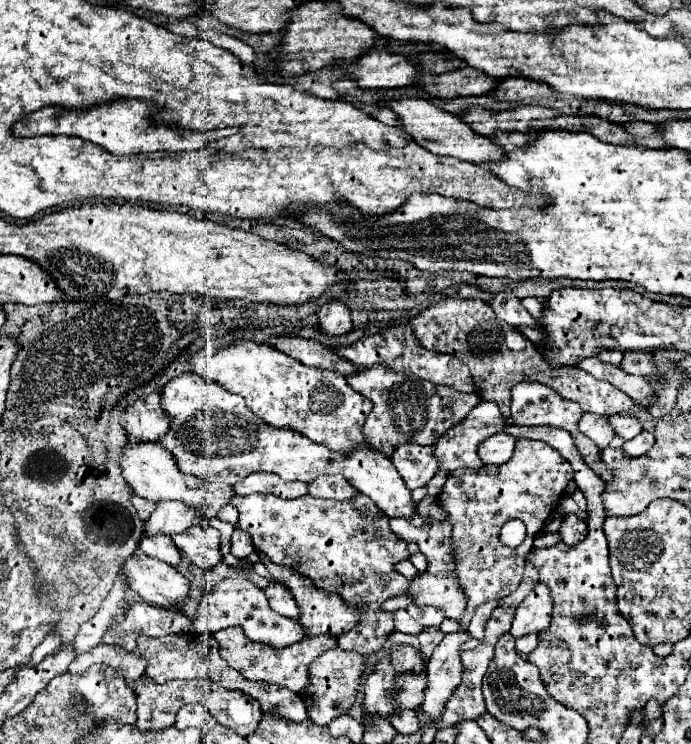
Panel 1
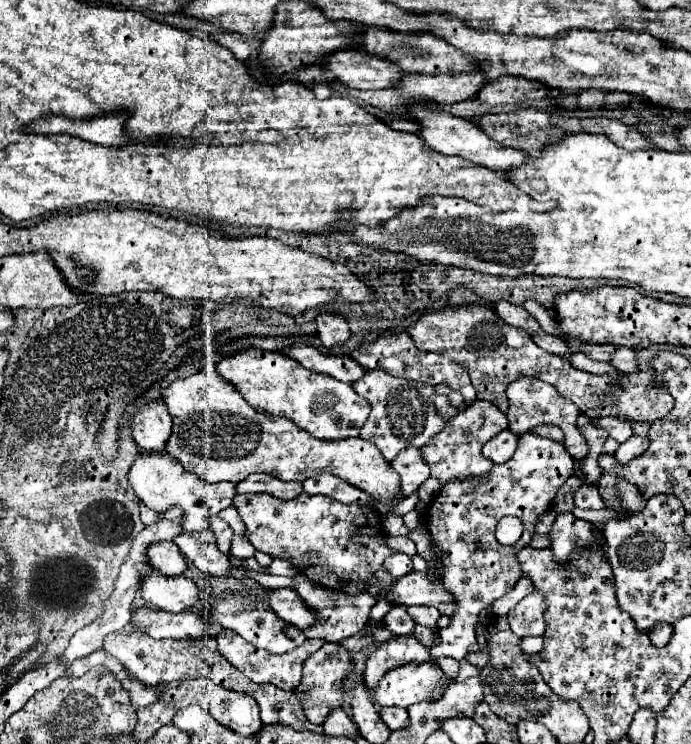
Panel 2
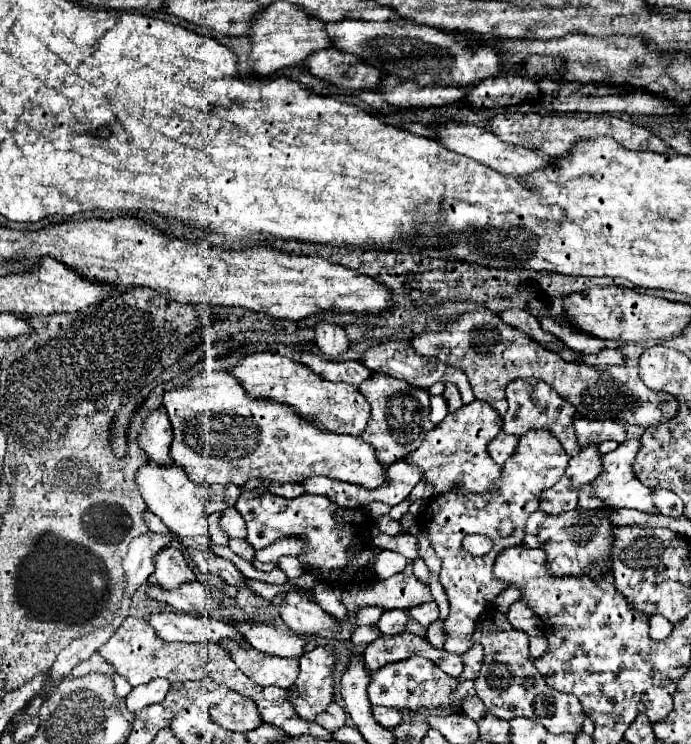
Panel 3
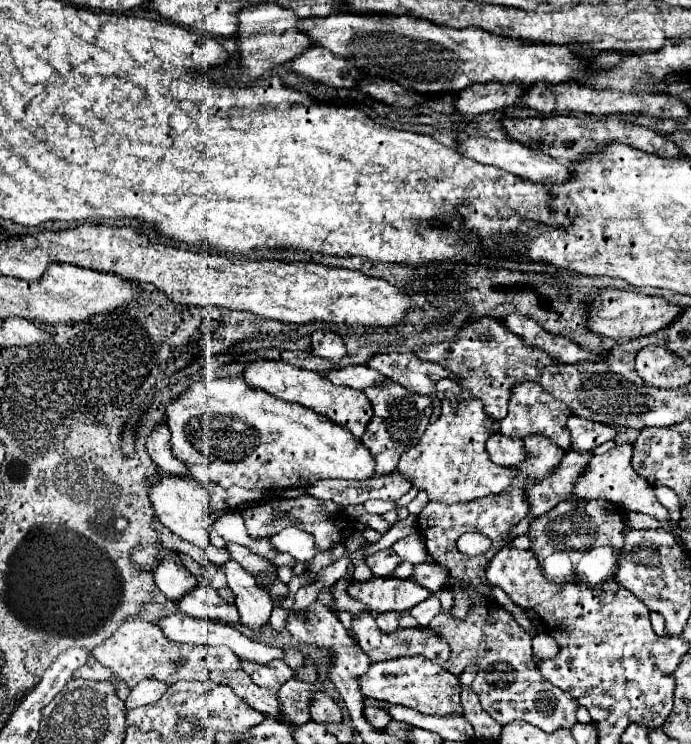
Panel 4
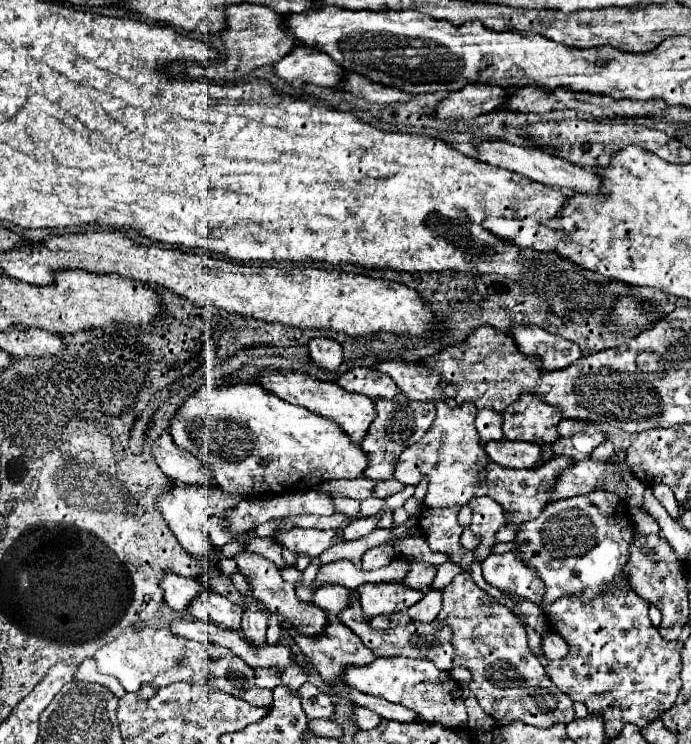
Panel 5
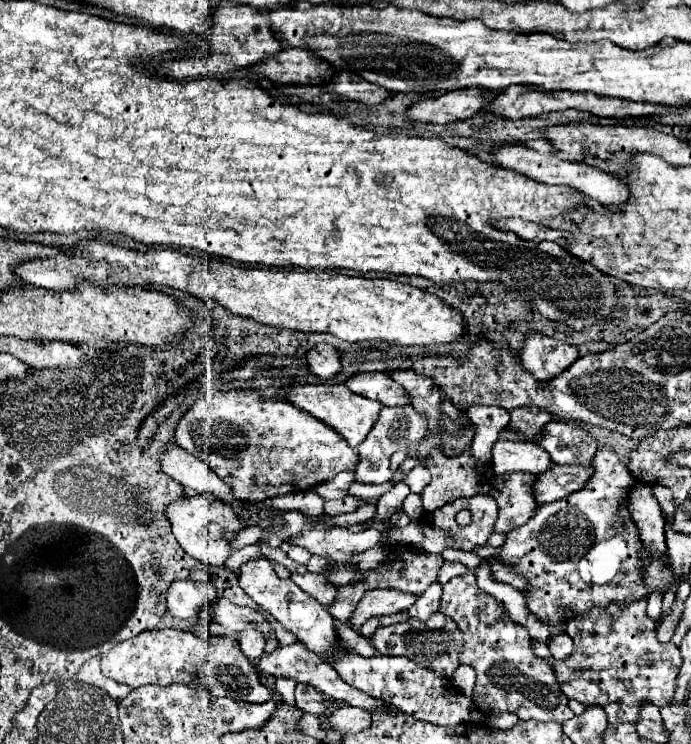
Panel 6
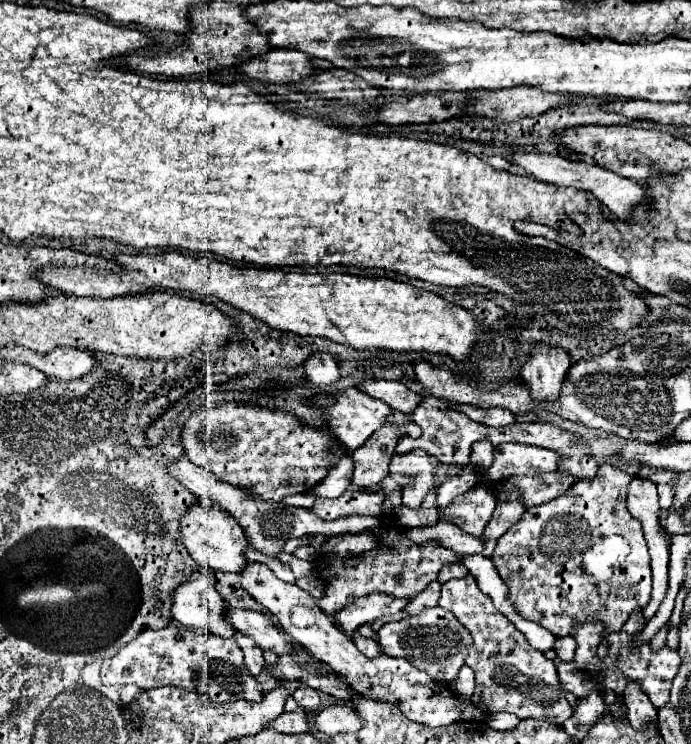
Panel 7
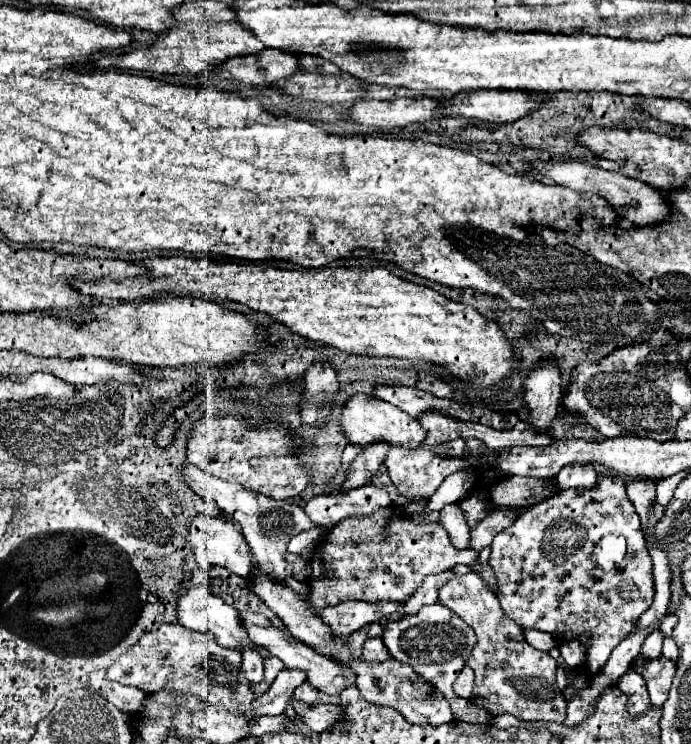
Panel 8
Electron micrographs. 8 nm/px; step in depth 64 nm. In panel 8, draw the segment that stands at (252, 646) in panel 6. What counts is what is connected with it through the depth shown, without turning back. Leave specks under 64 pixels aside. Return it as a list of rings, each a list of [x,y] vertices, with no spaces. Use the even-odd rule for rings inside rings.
[[[248,648],[246,654],[244,654],[244,662],[242,662],[242,668],[244,672],[248,674],[248,680],[250,684],[258,684],[264,676],[264,668],[262,668],[262,658],[258,656],[256,650]]]

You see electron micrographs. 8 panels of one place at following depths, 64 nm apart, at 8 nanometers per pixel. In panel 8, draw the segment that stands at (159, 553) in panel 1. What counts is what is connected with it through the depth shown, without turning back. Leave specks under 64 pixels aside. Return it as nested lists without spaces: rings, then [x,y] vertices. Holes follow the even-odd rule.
[[[206,582],[192,586],[186,590],[186,594],[182,594],[178,598],[178,622],[188,628],[188,630],[196,630],[196,632],[212,632],[216,636],[218,644],[224,644],[226,648],[236,648],[242,650],[244,646],[254,646],[248,640],[248,634],[244,632],[244,626],[236,620],[238,610],[228,606],[220,596],[216,596]]]

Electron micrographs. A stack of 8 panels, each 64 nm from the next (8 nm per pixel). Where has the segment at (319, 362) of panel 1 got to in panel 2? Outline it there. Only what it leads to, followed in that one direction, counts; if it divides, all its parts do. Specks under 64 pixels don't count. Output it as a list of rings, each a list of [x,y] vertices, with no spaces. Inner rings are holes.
[[[292,344],[290,348],[284,348],[284,354],[298,360],[304,368],[330,374],[336,380],[344,380],[348,384],[360,380],[364,376],[364,368],[360,368],[350,356],[334,356],[320,352],[308,344]]]

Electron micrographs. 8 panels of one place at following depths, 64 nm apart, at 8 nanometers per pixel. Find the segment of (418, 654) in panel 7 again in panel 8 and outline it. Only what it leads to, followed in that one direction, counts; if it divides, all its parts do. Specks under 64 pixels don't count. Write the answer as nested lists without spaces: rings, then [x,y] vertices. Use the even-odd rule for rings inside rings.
[[[434,604],[430,610],[432,612],[428,612],[428,614],[414,614],[414,616],[402,618],[400,622],[386,624],[386,628],[382,630],[384,646],[388,648],[392,658],[396,658],[404,664],[410,664],[420,676],[424,676],[440,692],[444,692],[444,696],[452,704],[456,720],[468,722],[468,724],[490,724],[492,714],[484,712],[484,708],[478,708],[464,698],[458,698],[452,690],[456,676],[460,674],[460,670],[466,664],[466,656],[472,652],[472,648],[476,644],[476,636],[472,632],[472,628],[468,628],[464,622],[460,622],[460,618],[456,614],[452,614],[448,608],[444,608],[442,604]]]

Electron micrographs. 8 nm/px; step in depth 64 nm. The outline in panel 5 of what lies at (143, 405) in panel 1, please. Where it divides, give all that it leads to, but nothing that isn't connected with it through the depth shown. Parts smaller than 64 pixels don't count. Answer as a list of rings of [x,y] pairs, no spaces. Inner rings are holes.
[[[168,432],[154,440],[152,456],[160,470],[178,484],[214,484],[200,468],[200,464],[196,464],[194,456],[188,456],[186,452],[180,452],[180,448],[174,446],[172,436]]]

